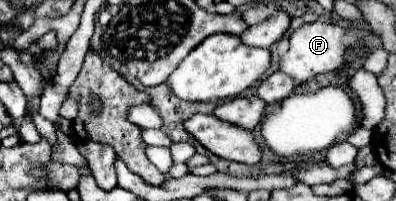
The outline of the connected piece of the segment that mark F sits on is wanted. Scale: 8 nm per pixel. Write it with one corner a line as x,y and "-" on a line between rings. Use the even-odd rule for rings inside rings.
313,22
313,24
305,24
305,26
297,28
289,38
289,42
291,42
289,50
279,56
279,70
297,82
305,82
317,74
341,68
345,62
343,44
341,44
343,34
345,34
345,30
341,26
327,24
327,22

